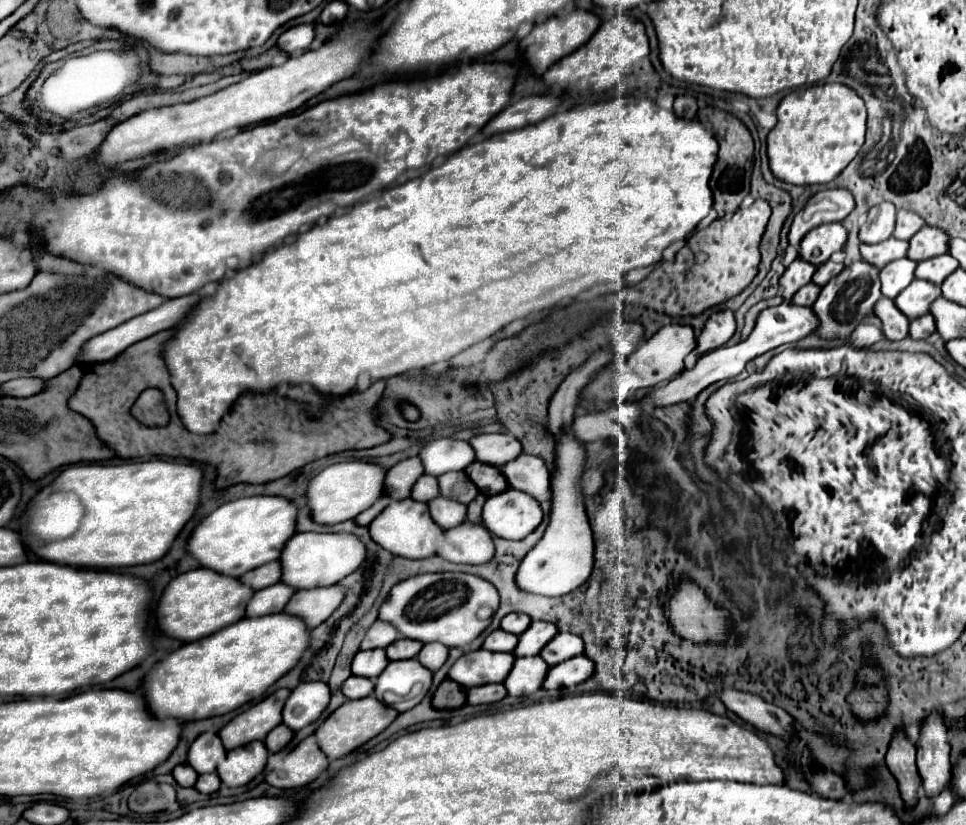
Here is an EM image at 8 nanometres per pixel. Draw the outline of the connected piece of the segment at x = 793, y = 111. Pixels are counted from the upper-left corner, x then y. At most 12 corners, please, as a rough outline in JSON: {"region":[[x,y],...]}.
{"region":[[841,83],[785,95],[771,173],[833,181],[865,141],[863,99]]}

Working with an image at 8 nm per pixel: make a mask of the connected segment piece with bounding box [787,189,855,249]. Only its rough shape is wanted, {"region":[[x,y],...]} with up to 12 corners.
{"region":[[845,189],[812,196],[795,214],[789,245],[821,223],[843,221],[855,207]]}

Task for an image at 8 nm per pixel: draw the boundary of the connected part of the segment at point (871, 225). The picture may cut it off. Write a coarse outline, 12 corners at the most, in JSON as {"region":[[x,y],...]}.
{"region":[[889,201],[869,209],[863,243],[889,239],[897,209]]}

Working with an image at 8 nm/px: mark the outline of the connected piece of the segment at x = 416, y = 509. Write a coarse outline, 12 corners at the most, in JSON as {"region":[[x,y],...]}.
{"region":[[391,503],[369,525],[397,557],[437,553],[443,529],[427,503]]}

